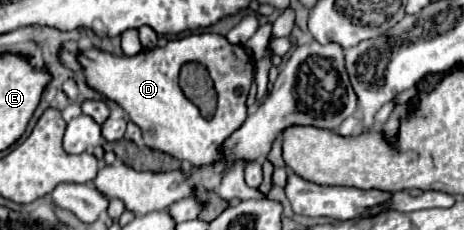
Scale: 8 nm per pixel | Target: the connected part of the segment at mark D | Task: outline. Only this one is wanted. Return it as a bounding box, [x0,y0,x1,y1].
[79,33,255,167]

